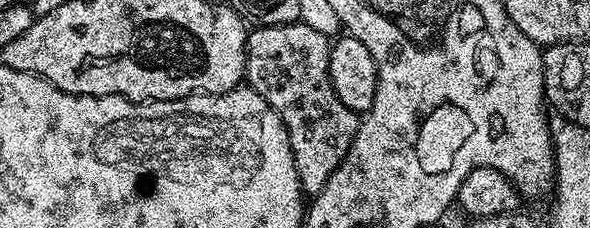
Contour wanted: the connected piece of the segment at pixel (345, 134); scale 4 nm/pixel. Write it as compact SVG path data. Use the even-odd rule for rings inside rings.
M302 21L272 27L256 26L247 37L247 60L243 70L246 86L265 97L265 101L269 101L269 105L287 126L299 180L304 192L311 197L319 194L325 181L329 181L341 160L349 153L361 122L356 111L349 109L349 105L345 105L345 101L341 101L333 89L333 81L329 77L331 44L332 40L328 36L317 33L317 29L309 29L309 25Z

